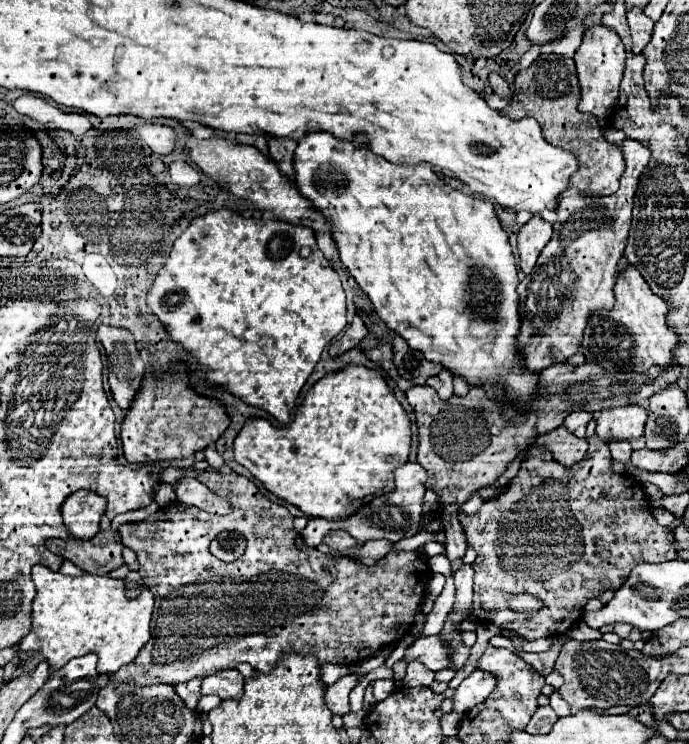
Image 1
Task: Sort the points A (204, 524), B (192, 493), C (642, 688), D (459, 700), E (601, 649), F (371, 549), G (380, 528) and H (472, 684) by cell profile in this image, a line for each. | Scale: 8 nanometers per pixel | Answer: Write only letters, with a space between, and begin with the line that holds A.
A
B
C E
D H
F
G

